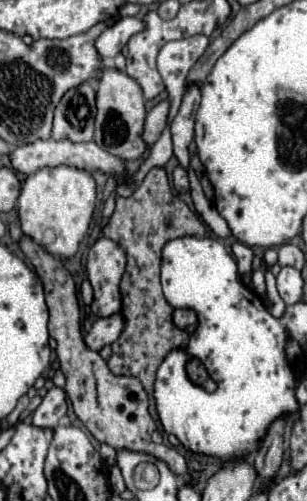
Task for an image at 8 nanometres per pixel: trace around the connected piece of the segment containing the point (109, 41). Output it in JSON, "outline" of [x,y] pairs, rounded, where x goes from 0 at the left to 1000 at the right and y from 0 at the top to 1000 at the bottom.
{"outline":[[[397,34],[384,38],[365,54],[352,54],[319,78],[313,78],[313,102],[326,110],[326,118],[345,114],[371,114],[384,110],[404,90],[417,86],[417,78],[430,70],[443,70],[450,62],[469,58],[469,46],[443,34]]]}

